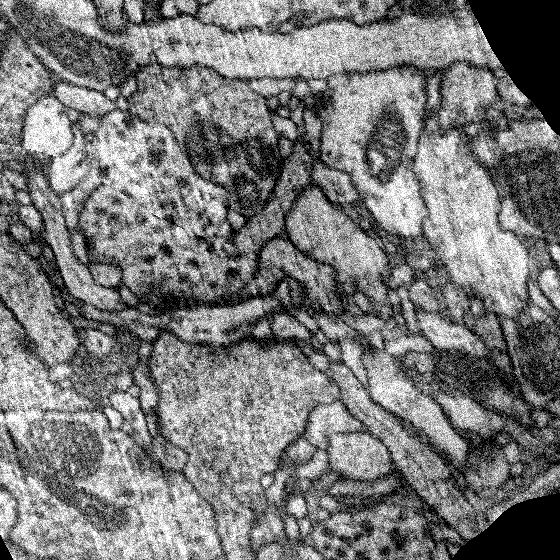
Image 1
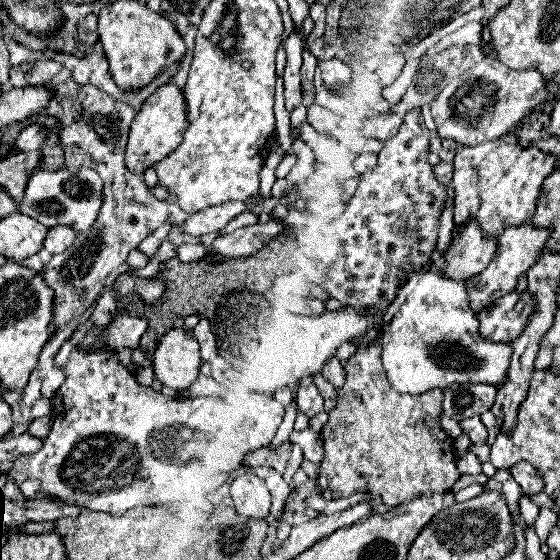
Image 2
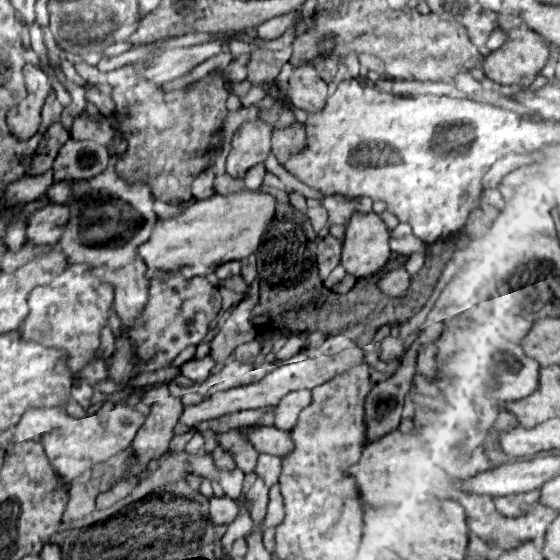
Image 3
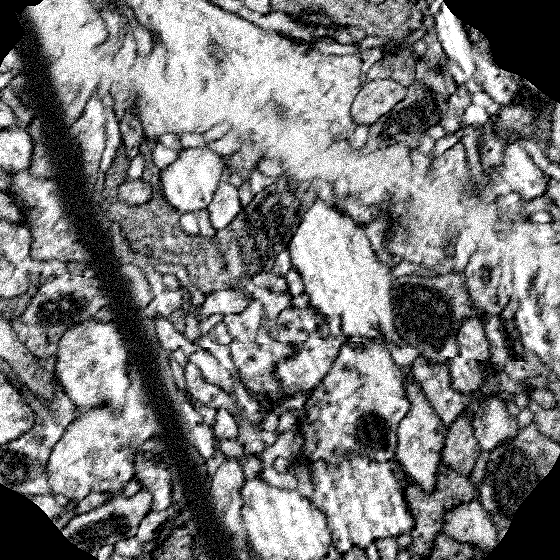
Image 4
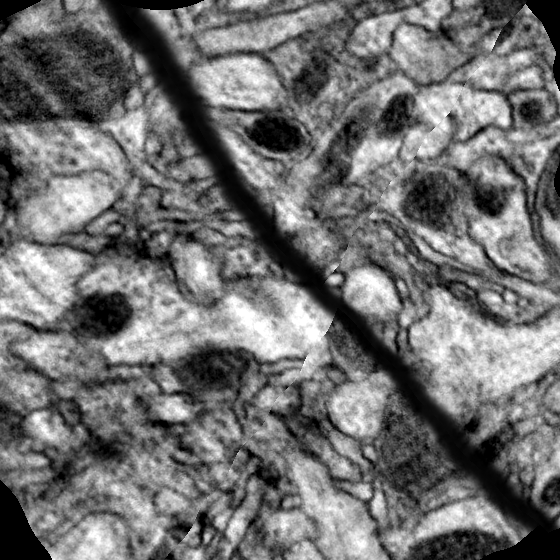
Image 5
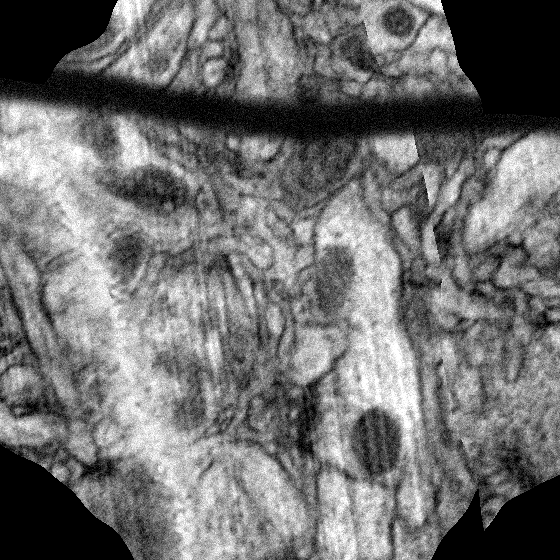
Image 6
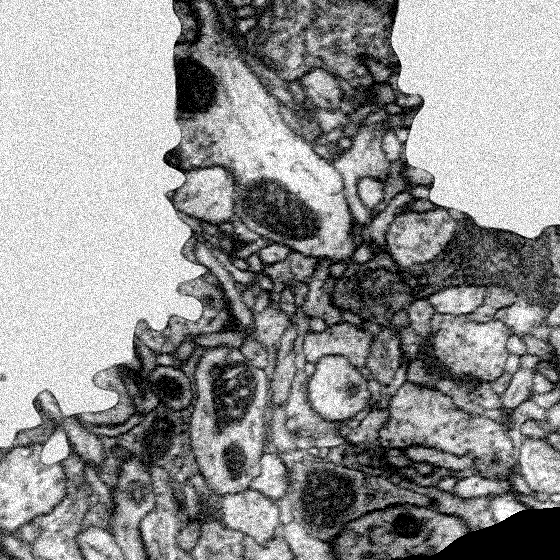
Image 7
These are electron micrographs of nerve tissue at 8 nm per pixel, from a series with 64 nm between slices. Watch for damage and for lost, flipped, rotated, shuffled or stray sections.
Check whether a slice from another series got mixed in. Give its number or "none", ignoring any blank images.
1

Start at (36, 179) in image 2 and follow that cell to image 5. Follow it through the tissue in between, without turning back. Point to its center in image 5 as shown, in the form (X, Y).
(368, 134)

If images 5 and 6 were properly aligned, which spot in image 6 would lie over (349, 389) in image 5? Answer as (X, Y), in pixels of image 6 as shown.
(382, 144)

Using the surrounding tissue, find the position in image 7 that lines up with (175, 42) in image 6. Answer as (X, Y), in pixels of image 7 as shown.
(426, 521)

